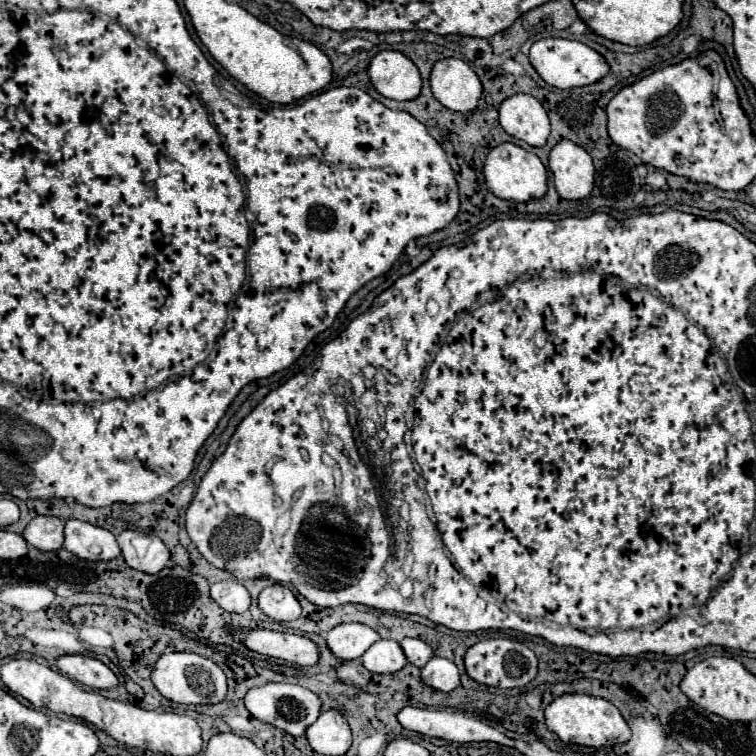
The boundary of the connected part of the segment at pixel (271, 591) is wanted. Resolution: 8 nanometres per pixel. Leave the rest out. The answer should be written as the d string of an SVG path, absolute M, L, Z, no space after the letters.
M271 585L271 587L265 587L259 595L259 609L279 621L279 623L289 623L289 621L295 621L299 615L301 615L301 605L297 601L297 597L291 593L289 587L285 585Z

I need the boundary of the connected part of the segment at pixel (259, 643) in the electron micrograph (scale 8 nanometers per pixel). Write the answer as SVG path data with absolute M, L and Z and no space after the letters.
M235 629L233 637L243 645L247 645L251 651L285 659L289 663L297 663L303 667L317 665L319 661L319 647L303 635L279 633L279 631L267 631L267 629L255 629L255 631Z

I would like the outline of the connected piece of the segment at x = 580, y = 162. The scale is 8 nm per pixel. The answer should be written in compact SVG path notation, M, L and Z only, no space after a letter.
M559 141L549 153L557 193L563 199L583 199L593 189L595 167L591 155L573 141Z

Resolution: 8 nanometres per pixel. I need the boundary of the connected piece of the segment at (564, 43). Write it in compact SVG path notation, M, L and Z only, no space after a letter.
M539 39L537 43L531 45L529 51L529 61L535 67L535 71L539 73L539 77L557 89L571 89L571 87L581 87L581 85L589 85L599 81L607 71L607 63L605 59L593 51L591 47L579 43L579 41L571 41L571 39Z

